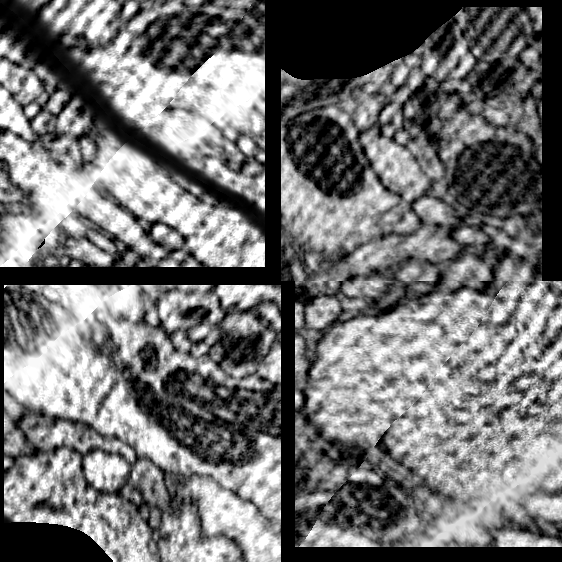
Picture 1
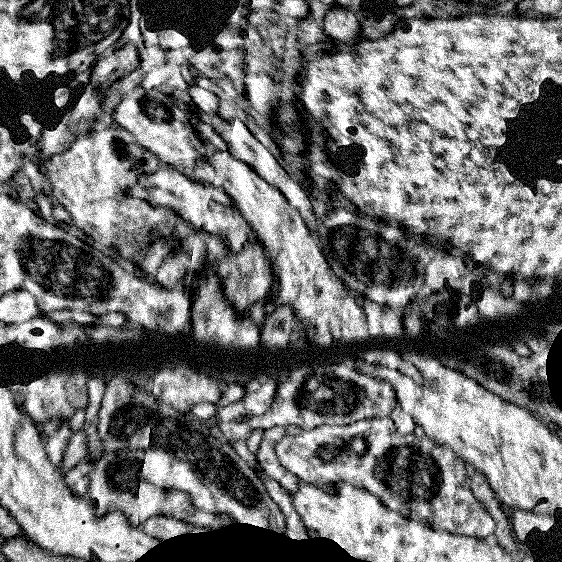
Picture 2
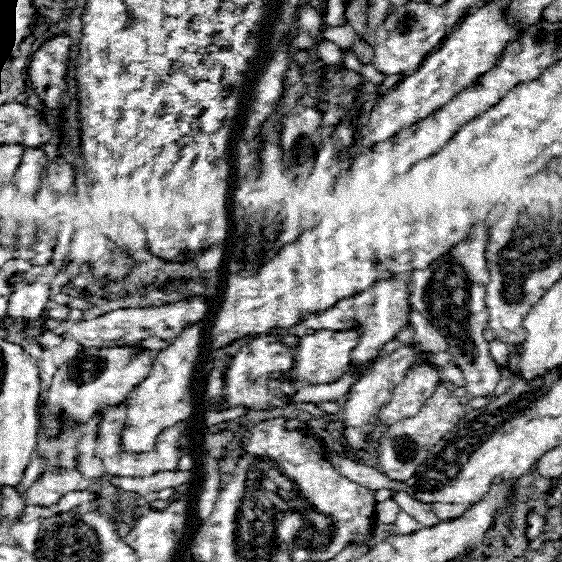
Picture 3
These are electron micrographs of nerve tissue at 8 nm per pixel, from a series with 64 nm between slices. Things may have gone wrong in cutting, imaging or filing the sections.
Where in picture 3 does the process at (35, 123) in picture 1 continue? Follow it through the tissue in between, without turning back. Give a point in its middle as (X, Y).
(451, 510)

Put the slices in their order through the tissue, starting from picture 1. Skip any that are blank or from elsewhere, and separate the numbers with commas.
1, 2, 3

